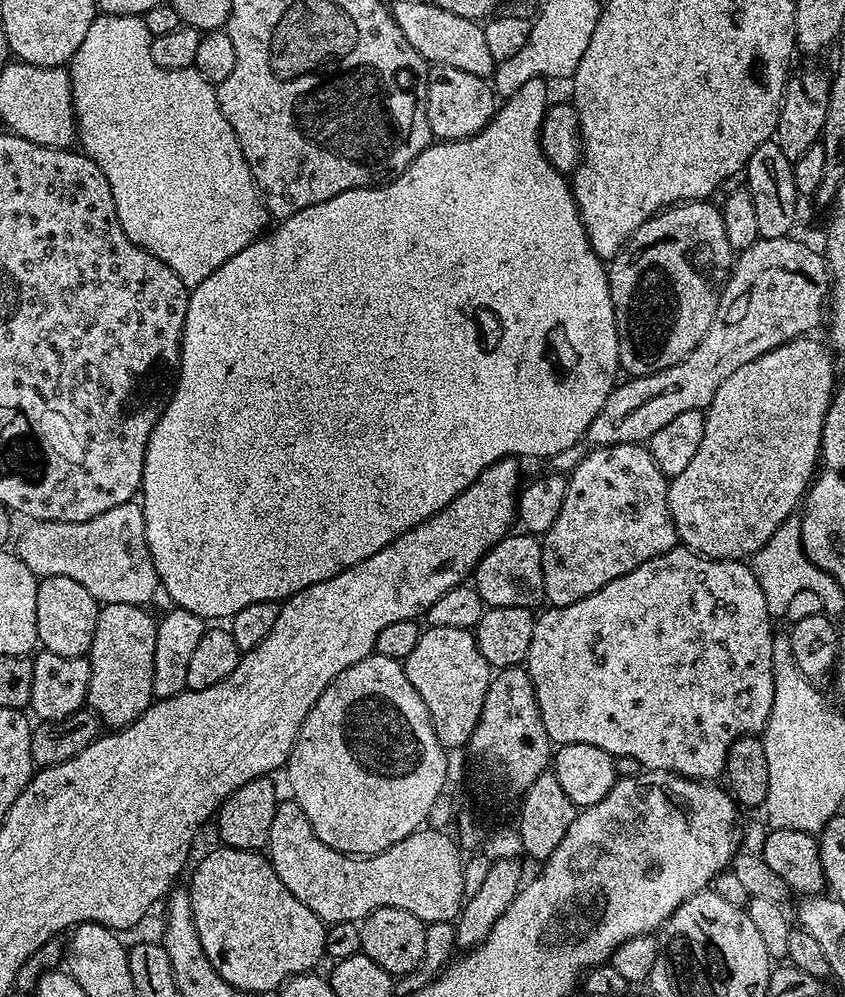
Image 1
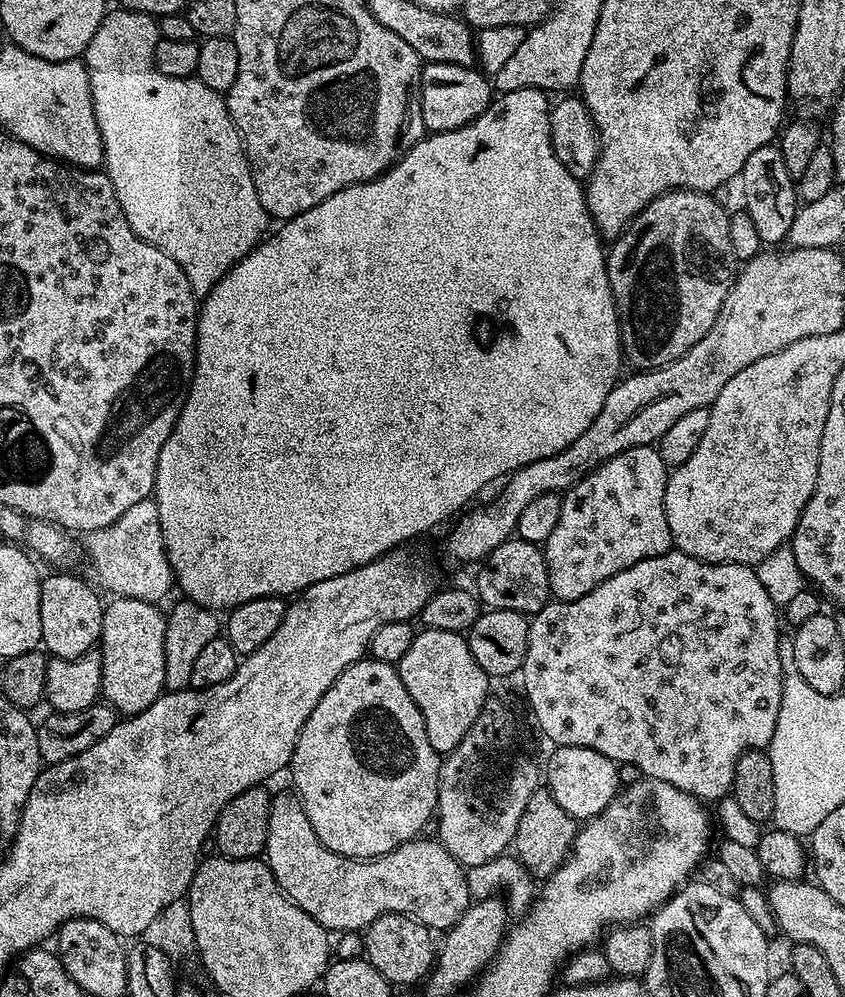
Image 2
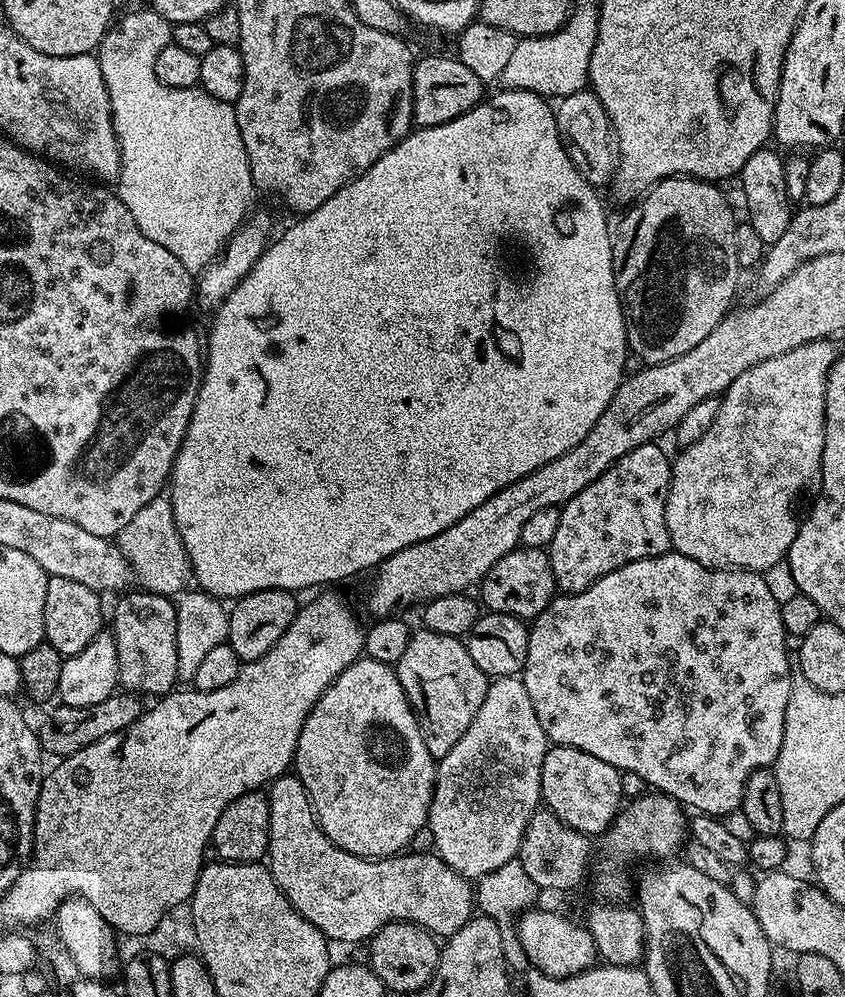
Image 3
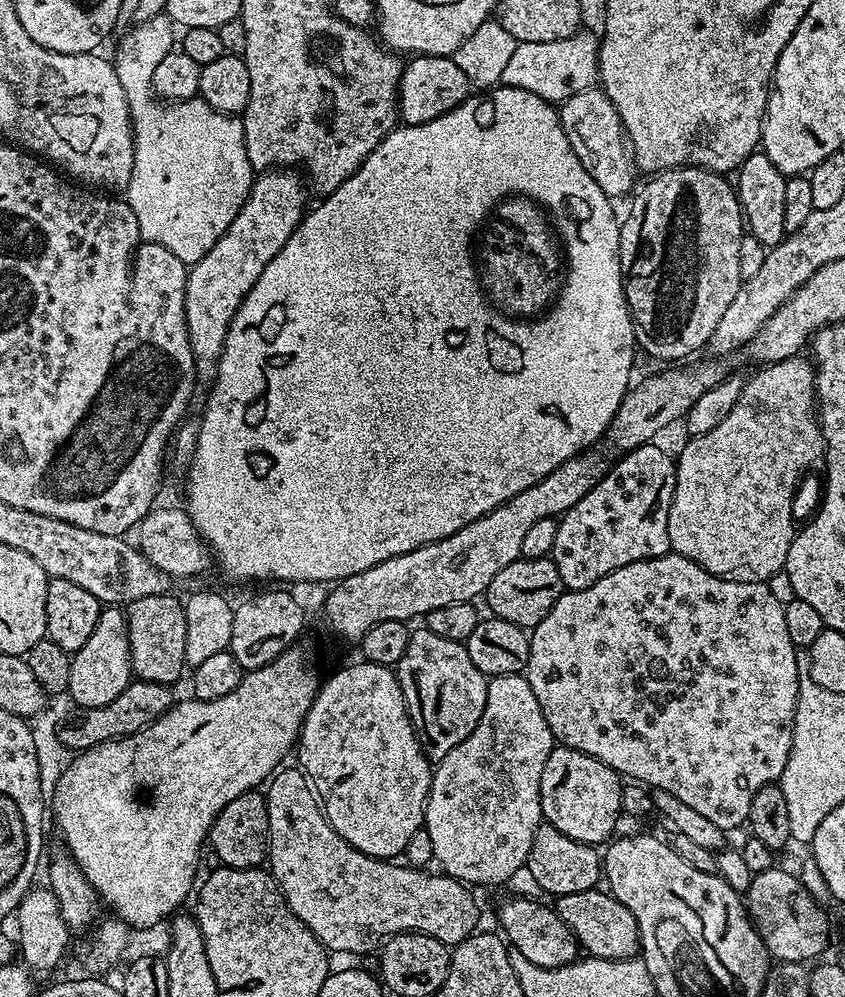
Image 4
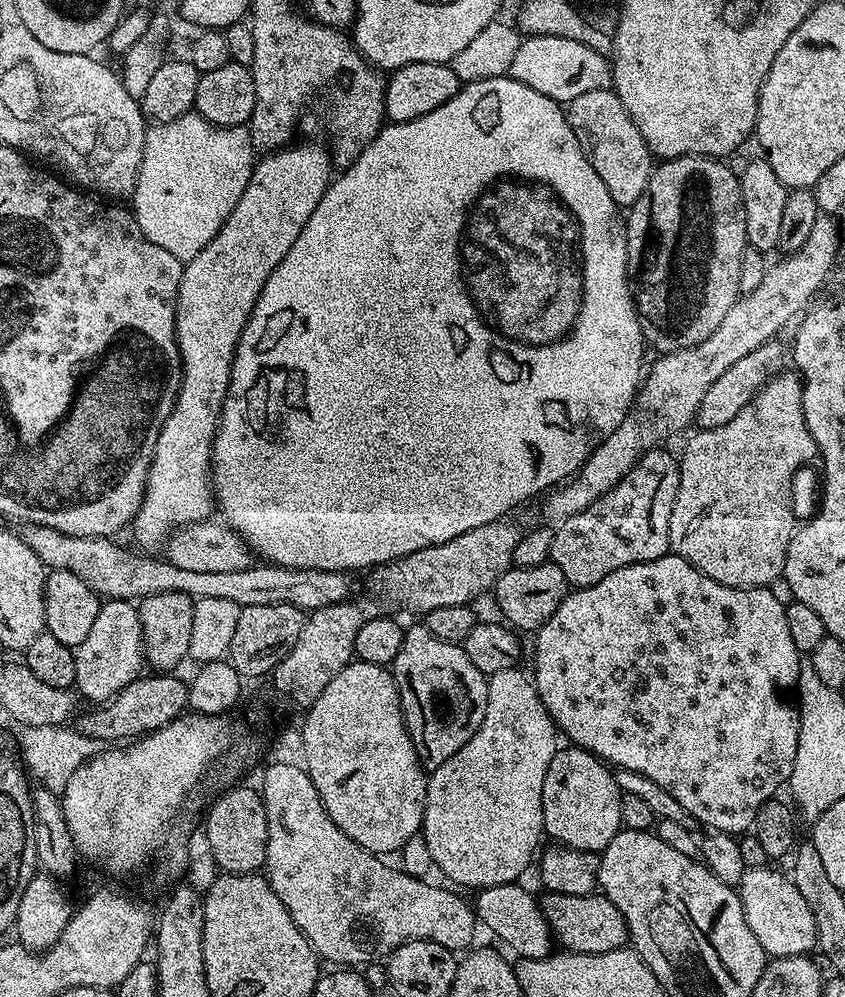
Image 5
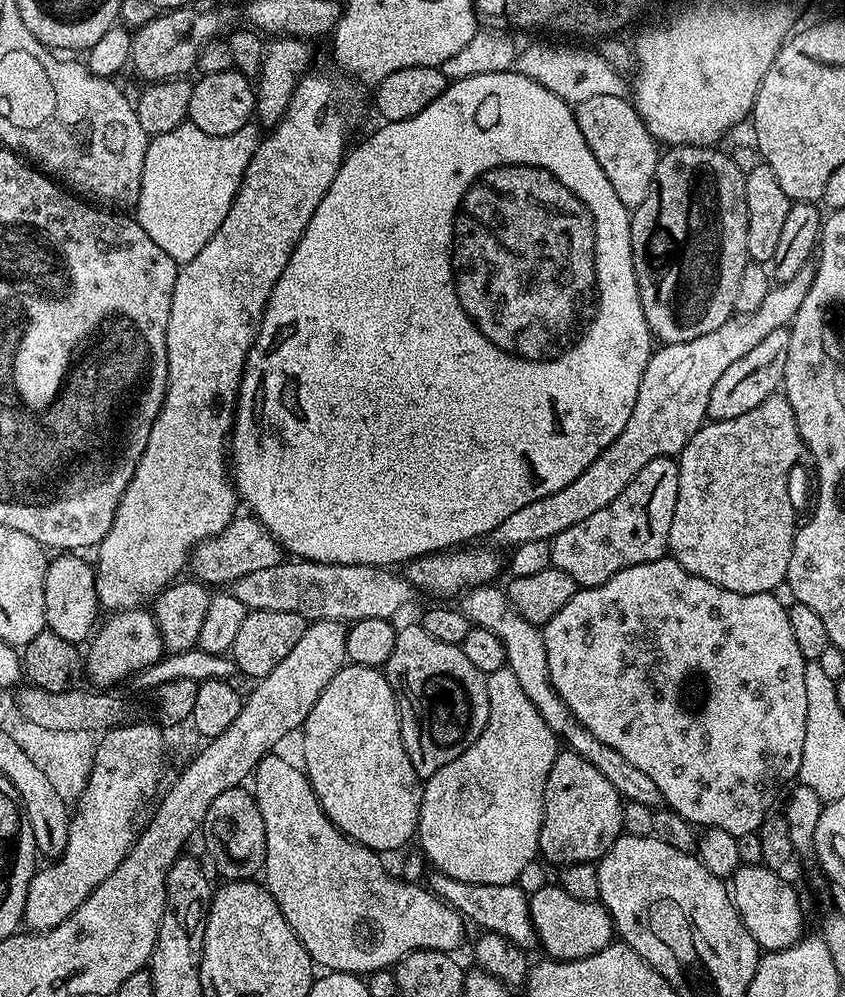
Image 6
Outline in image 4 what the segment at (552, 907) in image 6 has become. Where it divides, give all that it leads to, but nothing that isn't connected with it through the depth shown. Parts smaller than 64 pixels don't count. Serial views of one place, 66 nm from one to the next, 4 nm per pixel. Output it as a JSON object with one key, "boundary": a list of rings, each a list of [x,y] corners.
{"boundary":[[[595,887],[578,894],[557,896],[554,907],[562,922],[566,922],[574,934],[577,945],[587,955],[607,960],[631,960],[640,952],[638,922],[634,914],[630,914],[630,910],[622,906],[622,902],[618,902],[618,898],[614,898],[611,892]]]}

